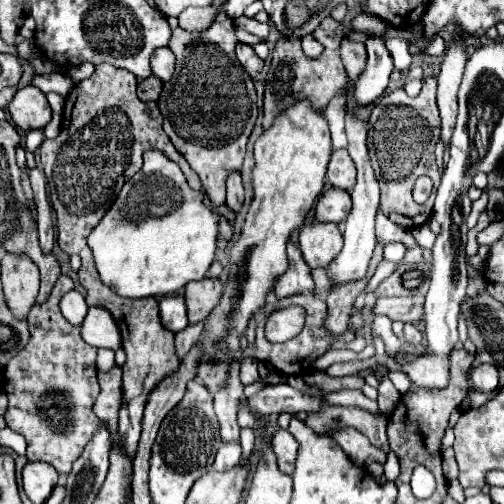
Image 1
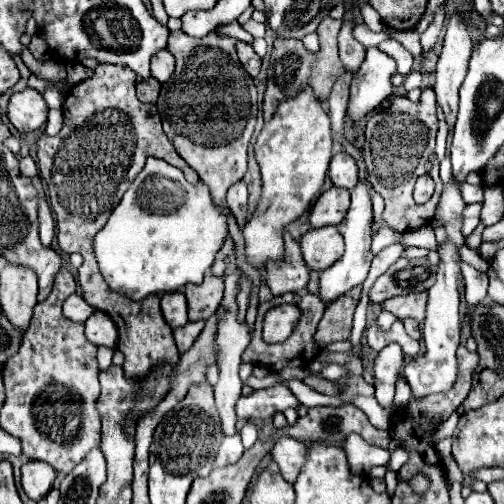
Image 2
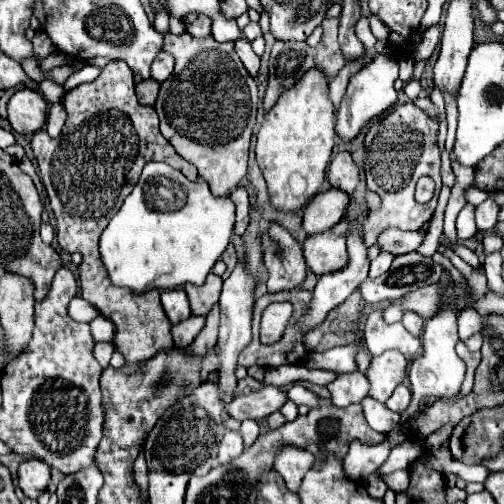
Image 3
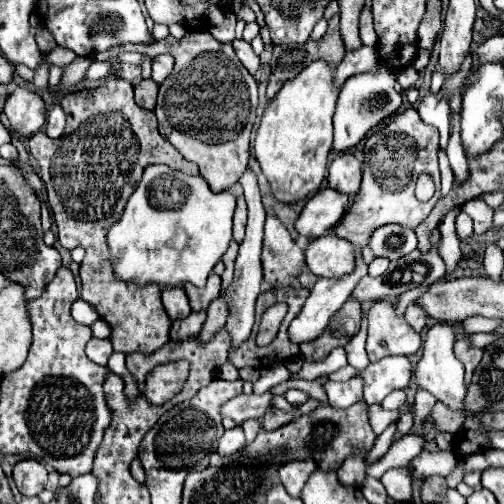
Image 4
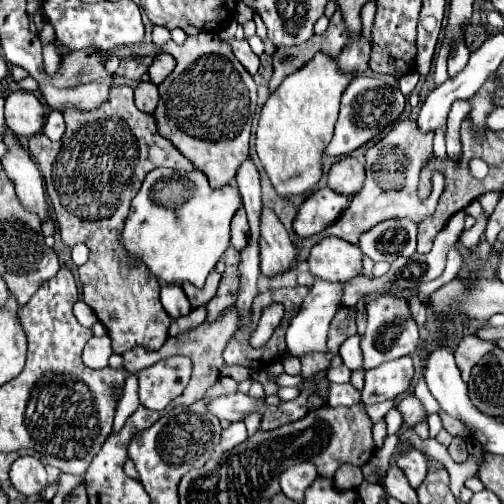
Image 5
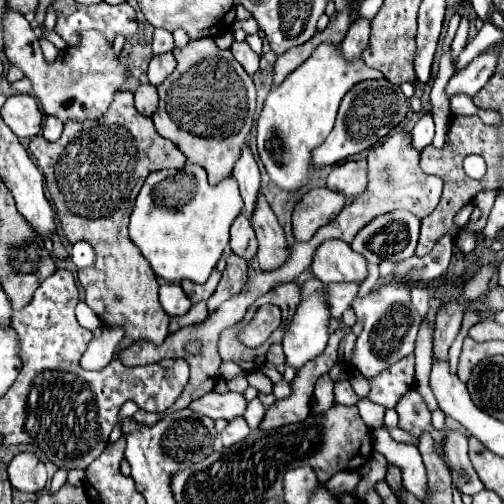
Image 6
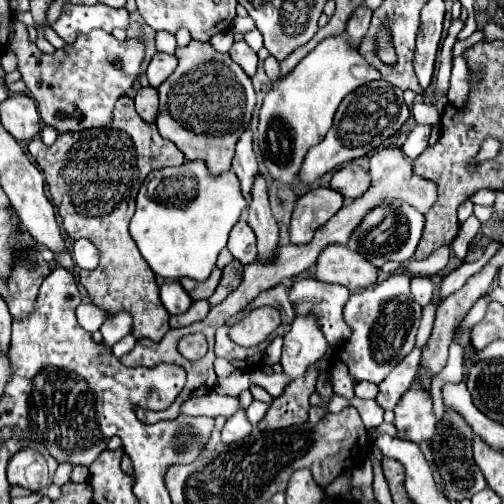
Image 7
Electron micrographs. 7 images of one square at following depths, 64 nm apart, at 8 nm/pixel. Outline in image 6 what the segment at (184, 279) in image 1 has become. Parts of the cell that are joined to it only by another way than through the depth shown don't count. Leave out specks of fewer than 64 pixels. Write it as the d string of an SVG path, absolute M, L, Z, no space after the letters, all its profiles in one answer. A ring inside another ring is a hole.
M192 162L178 170L158 170L146 178L136 198L128 226L130 240L150 262L154 274L166 282L188 278L204 284L228 244L230 224L242 206L244 202L232 176L210 186L204 168Z

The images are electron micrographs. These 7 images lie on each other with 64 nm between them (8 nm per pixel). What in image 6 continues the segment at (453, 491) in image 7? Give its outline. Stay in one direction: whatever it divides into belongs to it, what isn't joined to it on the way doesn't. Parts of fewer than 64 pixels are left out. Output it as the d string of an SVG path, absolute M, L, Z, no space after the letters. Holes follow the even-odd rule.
M444 430L444 434L446 434L442 442L442 450L446 456L444 464L452 474L452 484L462 494L468 494L468 496L478 494L480 490L484 490L484 484L478 478L468 458L468 434L462 434L456 430Z

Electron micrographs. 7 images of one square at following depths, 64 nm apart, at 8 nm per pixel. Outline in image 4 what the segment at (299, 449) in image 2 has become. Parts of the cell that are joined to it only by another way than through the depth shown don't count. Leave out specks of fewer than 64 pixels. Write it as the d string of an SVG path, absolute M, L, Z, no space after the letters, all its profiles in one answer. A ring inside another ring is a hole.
M302 460L302 462L288 462L284 466L280 466L280 482L284 484L286 492L290 496L300 496L306 480L310 478L310 474L316 470L318 466L314 464L314 460Z

